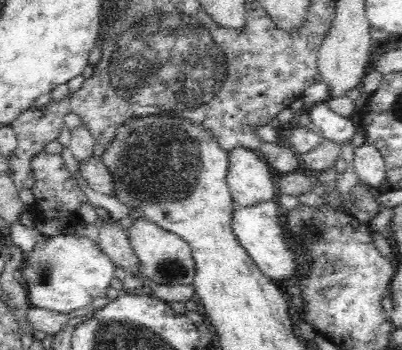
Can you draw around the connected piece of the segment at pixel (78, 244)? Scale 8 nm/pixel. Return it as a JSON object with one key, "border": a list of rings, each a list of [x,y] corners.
{"border":[[[64,231],[60,235],[36,241],[24,269],[18,271],[27,287],[31,307],[41,311],[59,312],[60,315],[89,307],[94,298],[104,295],[113,280],[115,265],[109,256],[89,237]]]}

